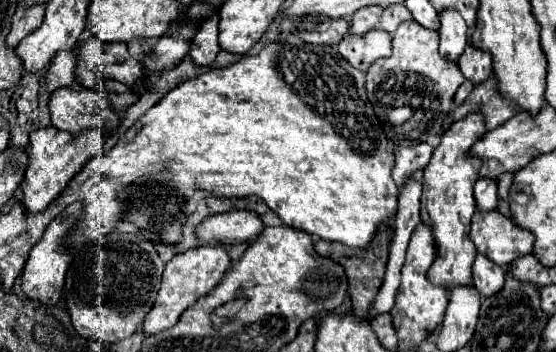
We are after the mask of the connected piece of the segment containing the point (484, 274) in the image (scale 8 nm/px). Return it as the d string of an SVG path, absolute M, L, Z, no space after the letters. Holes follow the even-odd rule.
M472 113L460 121L454 121L444 133L440 145L434 149L430 163L422 171L422 209L420 217L434 231L436 239L436 259L428 269L428 277L436 285L454 287L468 285L474 281L480 295L494 295L504 285L504 267L492 265L488 257L476 255L476 247L468 241L468 225L476 211L476 199L472 197L472 185L480 177L480 161L470 155L470 149L486 133L486 121L482 113ZM476 257L476 261L474 261ZM474 261L474 263L472 263ZM472 267L472 271L470 271Z

